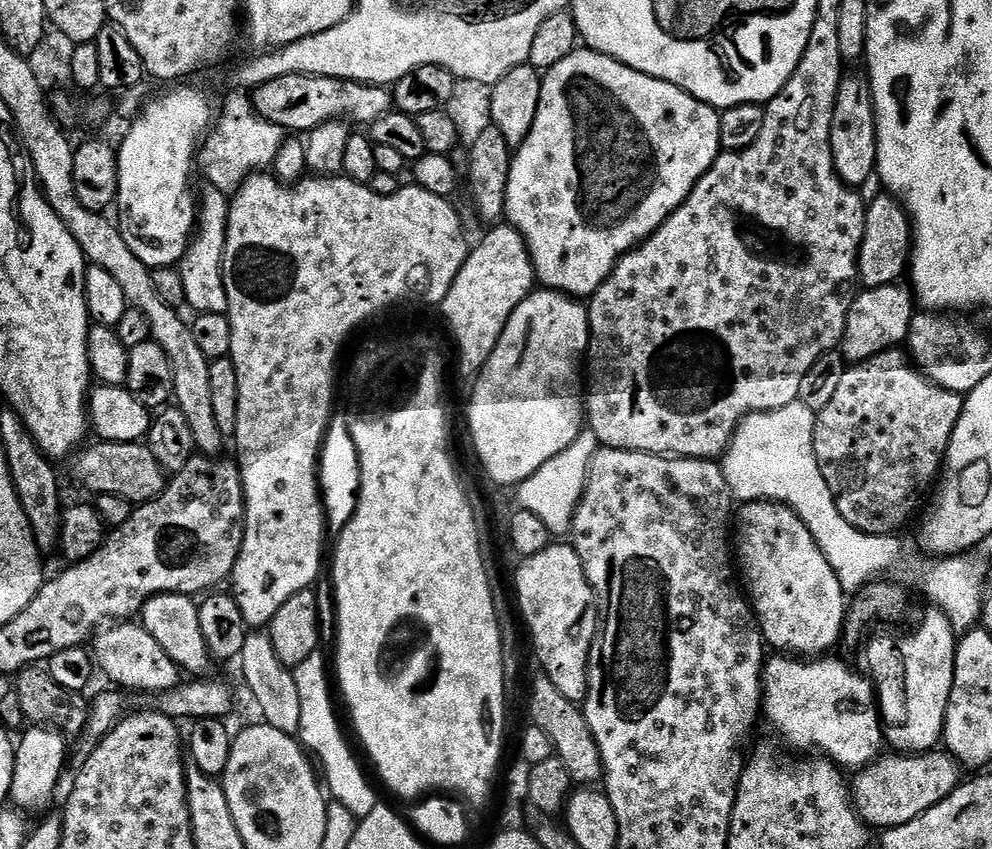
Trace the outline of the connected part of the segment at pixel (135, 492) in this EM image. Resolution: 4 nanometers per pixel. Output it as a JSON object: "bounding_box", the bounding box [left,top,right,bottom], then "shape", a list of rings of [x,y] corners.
{"bounding_box":[75,442,166,502],"shape":[[[96,442],[93,448],[87,448],[85,447],[75,457],[75,460],[77,459],[76,476],[90,491],[101,492],[104,496],[121,496],[124,500],[136,500],[135,502],[155,500],[164,492],[166,469],[160,465],[158,458],[152,453],[147,443]]]}

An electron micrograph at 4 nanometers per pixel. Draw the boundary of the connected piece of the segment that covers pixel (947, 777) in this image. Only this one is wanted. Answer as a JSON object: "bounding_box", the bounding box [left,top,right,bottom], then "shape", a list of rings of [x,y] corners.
{"bounding_box":[854,750,962,830],"shape":[[[947,750],[919,754],[891,754],[868,765],[854,780],[854,803],[866,824],[889,830],[902,826],[934,806],[960,787],[962,764]]]}

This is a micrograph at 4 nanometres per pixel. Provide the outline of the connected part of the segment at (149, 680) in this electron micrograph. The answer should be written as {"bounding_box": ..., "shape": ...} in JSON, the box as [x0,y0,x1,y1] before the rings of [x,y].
{"bounding_box":[99,622,182,694],"shape":[[[120,622],[109,627],[103,635],[99,637],[100,664],[114,683],[121,684],[124,688],[137,688],[140,692],[152,694],[166,692],[181,683],[182,669],[172,661],[170,654],[156,641],[156,637],[143,623]]]}

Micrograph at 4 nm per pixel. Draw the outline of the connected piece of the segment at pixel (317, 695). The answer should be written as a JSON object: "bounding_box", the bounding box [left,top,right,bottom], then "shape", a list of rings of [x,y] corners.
{"bounding_box":[298,654,378,818],"shape":[[[320,654],[306,658],[298,665],[298,681],[303,700],[302,737],[304,736],[305,740],[303,743],[313,753],[316,751],[320,755],[320,760],[324,763],[325,770],[328,771],[329,785],[327,784],[327,787],[330,792],[330,787],[332,787],[332,792],[336,795],[335,799],[346,805],[358,818],[370,815],[378,807],[376,788],[368,781],[367,774],[360,769],[360,764],[356,761],[355,754],[352,753],[349,737],[345,736],[343,740],[340,740],[340,737],[346,734],[344,728],[336,732],[336,729],[342,726],[341,721],[332,724],[332,720],[338,716],[338,712],[336,708],[328,712],[328,703],[334,700],[334,696],[332,692],[324,696],[324,684],[328,680],[320,680]]]}

